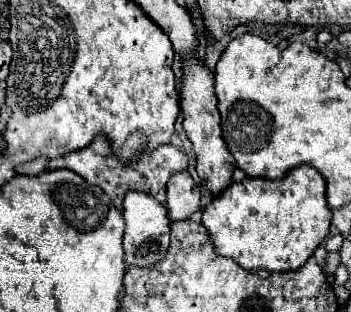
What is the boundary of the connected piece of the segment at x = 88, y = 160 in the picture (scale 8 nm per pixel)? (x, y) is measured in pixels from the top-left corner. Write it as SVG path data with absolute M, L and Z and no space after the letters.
M98 135L88 147L80 149L80 151L72 151L72 153L66 153L62 157L56 157L56 159L50 159L48 163L48 169L70 169L70 171L76 171L78 175L82 175L90 185L98 185L104 189L104 193L112 199L114 207L118 211L122 211L122 199L126 195L126 191L134 189L134 191L144 191L148 193L150 197L154 197L158 203L164 205L166 201L166 183L170 181L170 177L176 173L176 171L186 171L188 169L188 157L176 149L174 145L162 145L158 149L154 149L152 153L144 153L138 163L130 165L130 167L124 167L124 163L114 157L112 149L110 149L110 143L108 139L102 135Z

